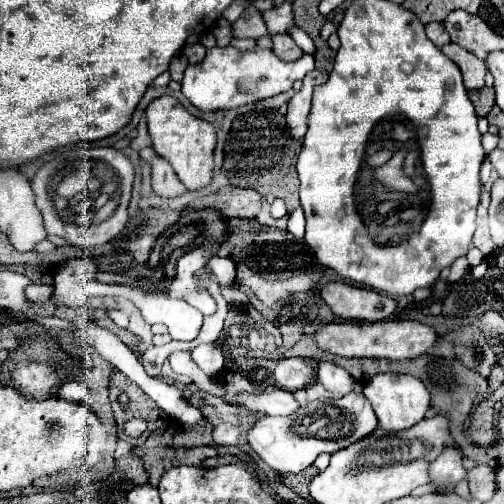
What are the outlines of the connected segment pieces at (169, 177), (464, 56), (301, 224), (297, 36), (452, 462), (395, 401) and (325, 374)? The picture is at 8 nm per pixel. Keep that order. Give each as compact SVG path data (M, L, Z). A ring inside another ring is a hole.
M151 147L141 149L141 159L153 163L153 191L159 197L175 199L175 197L181 197L183 193L187 193L187 189L185 189L185 185L181 185L177 173L173 173L173 167L165 159L157 157L157 153Z
M449 43L449 45L445 45L441 51L443 51L451 61L455 61L457 67L461 69L465 89L475 91L475 89L483 89L483 87L485 87L485 83L483 83L483 77L485 77L485 73L487 73L485 61L477 59L475 55L471 55L471 53L465 51L463 47L459 47L457 43Z
M297 207L297 209L291 213L287 231L289 231L291 235L299 237L299 239L303 237L303 231L305 231L305 217L303 217L303 209L301 209L301 207Z
M293 27L293 31L289 31L289 35L295 39L295 43L305 51L305 53L309 53L309 55L313 55L315 53L315 45L313 45L313 39L303 31L303 29L299 29L299 27Z
M443 449L443 453L431 463L431 481L437 487L437 491L453 491L455 483L467 477L467 469L463 467L461 453L457 449Z
M379 373L363 387L363 395L371 401L373 411L379 419L379 427L387 431L403 431L425 419L429 409L429 391L423 381L417 381L413 375L397 375L397 373Z
M321 361L317 375L319 375L319 381L333 393L345 395L351 391L351 375L343 367L339 367L337 363Z

